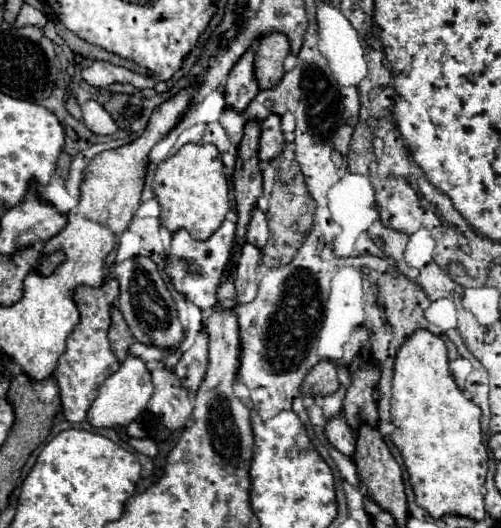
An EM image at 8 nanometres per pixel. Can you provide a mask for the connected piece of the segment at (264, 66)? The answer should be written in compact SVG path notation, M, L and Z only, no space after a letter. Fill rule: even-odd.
M268 34L260 40L254 52L254 76L260 90L274 88L284 76L284 58L290 52L288 38L284 34Z

